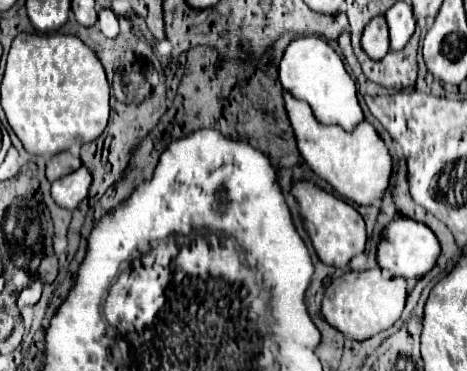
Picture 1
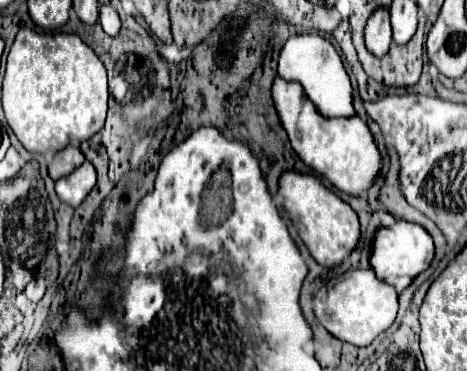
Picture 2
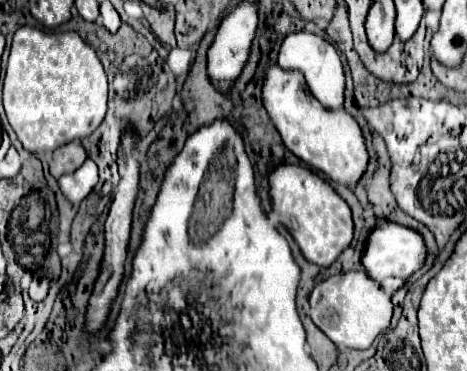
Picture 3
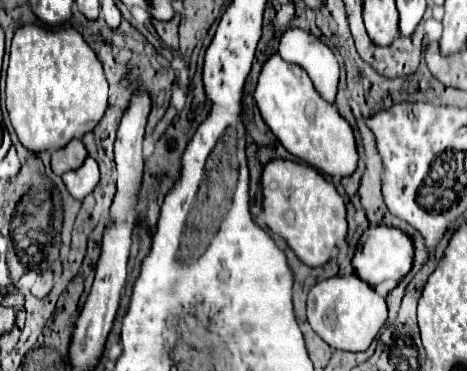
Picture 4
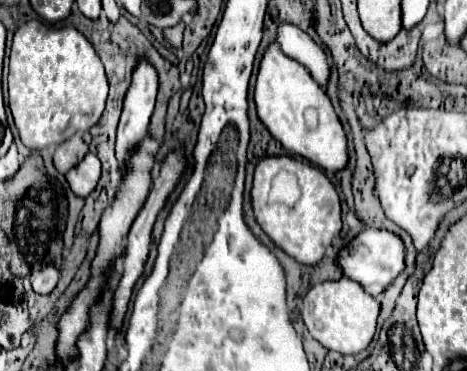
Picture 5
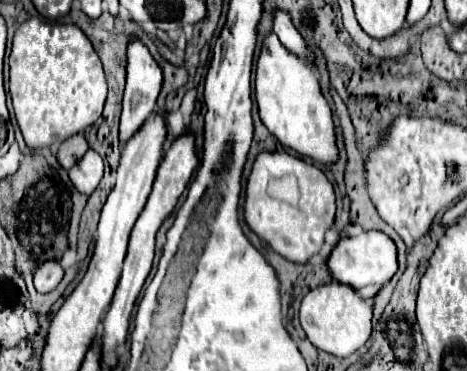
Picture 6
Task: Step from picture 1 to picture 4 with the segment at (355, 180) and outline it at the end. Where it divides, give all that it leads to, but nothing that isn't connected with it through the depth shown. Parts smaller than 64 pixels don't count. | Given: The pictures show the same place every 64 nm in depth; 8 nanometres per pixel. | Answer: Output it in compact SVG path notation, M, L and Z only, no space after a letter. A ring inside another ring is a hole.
M278 54L268 58L260 72L254 98L264 122L290 154L302 158L312 168L334 180L342 180L356 172L358 148L350 122L338 112L336 106L318 96L308 74L300 66L284 62Z

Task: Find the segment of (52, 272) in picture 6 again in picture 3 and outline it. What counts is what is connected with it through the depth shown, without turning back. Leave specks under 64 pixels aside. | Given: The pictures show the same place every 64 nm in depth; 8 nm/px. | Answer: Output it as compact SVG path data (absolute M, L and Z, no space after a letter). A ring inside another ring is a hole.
M48 278L34 279L31 283L28 293L31 299L36 302L42 301L50 288L50 280Z

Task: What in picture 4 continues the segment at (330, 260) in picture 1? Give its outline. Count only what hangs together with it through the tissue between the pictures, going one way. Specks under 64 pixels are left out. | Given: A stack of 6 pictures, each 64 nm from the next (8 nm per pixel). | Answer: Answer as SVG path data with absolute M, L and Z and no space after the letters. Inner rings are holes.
M272 160L262 172L264 216L272 232L280 234L296 256L308 266L324 266L340 240L348 236L346 204L318 170L290 160Z

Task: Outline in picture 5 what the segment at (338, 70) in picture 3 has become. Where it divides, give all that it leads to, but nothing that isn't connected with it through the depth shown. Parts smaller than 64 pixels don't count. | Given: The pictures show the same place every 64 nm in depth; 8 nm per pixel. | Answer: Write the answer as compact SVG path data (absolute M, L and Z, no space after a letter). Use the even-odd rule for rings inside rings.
M282 24L278 28L278 44L288 58L306 66L310 76L320 86L324 86L324 88L328 86L332 62L330 62L326 50L320 44L316 44L304 30L300 30L292 24Z

